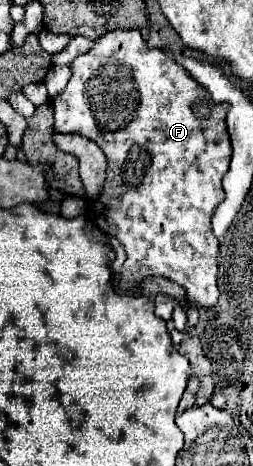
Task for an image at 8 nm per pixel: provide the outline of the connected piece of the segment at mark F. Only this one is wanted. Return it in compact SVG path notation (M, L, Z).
M126 30L126 32L108 32L104 38L100 38L92 50L84 56L78 56L72 64L72 78L68 82L68 86L64 88L64 92L60 96L56 96L54 102L54 130L60 134L80 134L92 142L96 142L100 146L100 150L106 154L106 180L104 186L98 194L96 200L90 202L88 207L88 217L101 231L106 232L108 236L120 240L120 244L124 246L128 258L124 262L124 272L122 272L122 280L120 280L120 288L124 290L132 290L140 278L148 278L148 276L162 276L170 282L176 282L178 286L182 286L186 290L186 306L194 306L198 310L208 310L214 308L218 304L218 286L216 286L216 278L218 278L218 256L220 256L220 244L218 238L212 234L212 210L224 200L224 190L222 190L222 176L226 174L228 166L230 166L230 156L232 156L232 148L230 148L230 138L226 132L226 110L228 106L224 104L216 104L212 102L212 96L208 94L208 90L204 86L200 86L196 80L190 78L190 74L178 64L174 62L172 56L168 56L164 50L160 48L148 48L148 44L144 42L144 38L140 36L140 30Z

